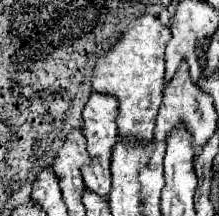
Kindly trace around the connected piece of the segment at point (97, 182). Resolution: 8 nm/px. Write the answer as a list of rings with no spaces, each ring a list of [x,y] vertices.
[[[92,92],[84,110],[82,110],[82,132],[86,136],[86,150],[90,156],[90,162],[82,166],[82,176],[84,176],[84,184],[90,192],[96,192],[98,196],[108,196],[110,194],[110,156],[112,156],[112,148],[118,140],[118,132],[116,132],[116,114],[118,114],[118,100],[116,96],[110,94],[98,94]]]

